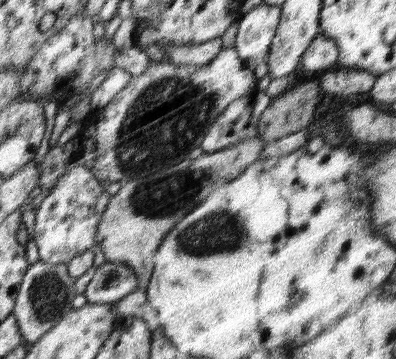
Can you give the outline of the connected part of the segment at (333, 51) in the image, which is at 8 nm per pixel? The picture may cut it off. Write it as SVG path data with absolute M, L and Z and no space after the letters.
M319 34L303 55L303 75L316 76L319 72L326 71L328 66L334 66L339 59L336 43L330 37Z

